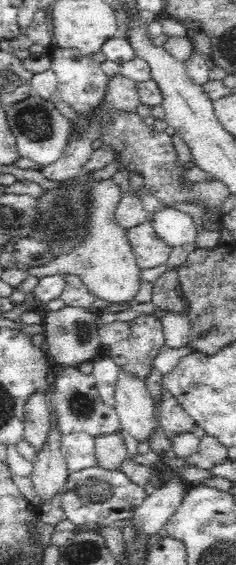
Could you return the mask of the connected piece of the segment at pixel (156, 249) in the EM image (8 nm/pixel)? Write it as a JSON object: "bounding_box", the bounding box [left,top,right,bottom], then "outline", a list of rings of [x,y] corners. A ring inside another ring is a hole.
{"bounding_box":[126,220,171,270],"outline":[[[150,220],[127,229],[126,237],[142,270],[158,267],[162,263],[166,264],[171,252],[170,246],[155,232]]]}

